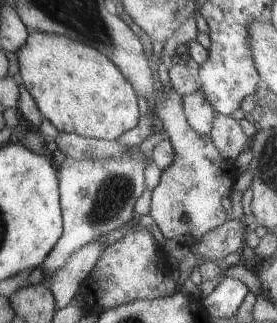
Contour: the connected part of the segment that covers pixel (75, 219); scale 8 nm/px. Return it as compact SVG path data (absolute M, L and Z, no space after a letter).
M139 145L127 148L129 150L118 157L104 159L67 157L63 163L56 165L63 232L41 265L44 272L44 280L41 283L49 287L51 278L67 264L71 254L81 246L94 242L101 235L107 236L111 230L129 225L137 219L133 207L146 188L143 170L147 164Z

